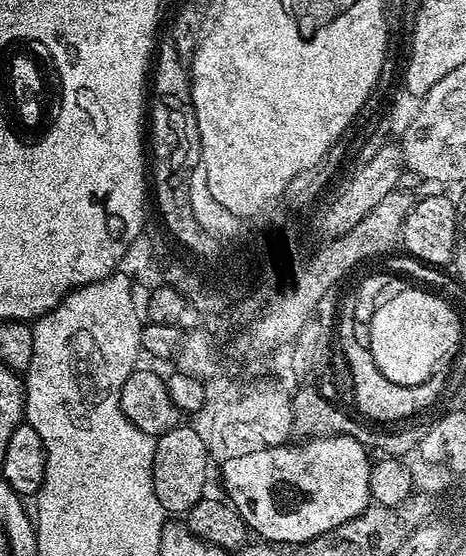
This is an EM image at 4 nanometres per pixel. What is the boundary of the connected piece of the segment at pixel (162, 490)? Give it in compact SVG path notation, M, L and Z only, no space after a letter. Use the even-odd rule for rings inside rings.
M180 424L155 438L153 456L153 492L161 500L161 508L171 516L186 516L207 493L207 440L191 426Z

